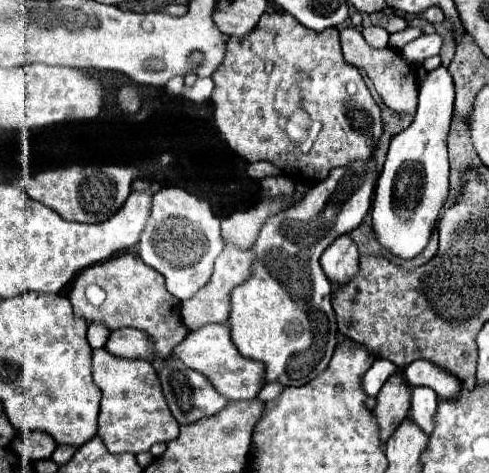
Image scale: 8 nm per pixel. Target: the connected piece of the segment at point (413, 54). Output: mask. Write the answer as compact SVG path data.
M429 34L429 36L419 36L417 40L409 42L405 48L403 48L403 58L413 66L421 66L421 62L429 56L435 56L439 54L439 48L441 48L441 36L439 34Z

